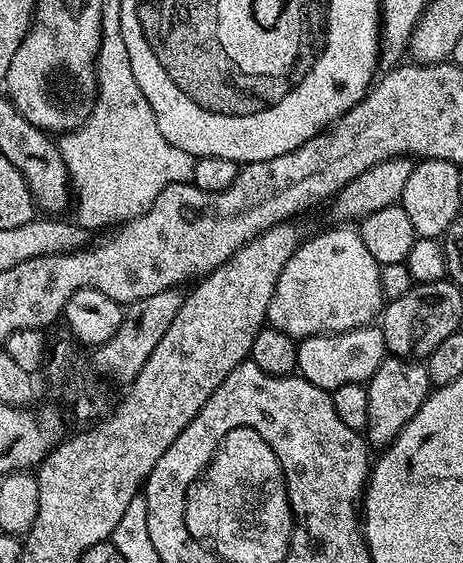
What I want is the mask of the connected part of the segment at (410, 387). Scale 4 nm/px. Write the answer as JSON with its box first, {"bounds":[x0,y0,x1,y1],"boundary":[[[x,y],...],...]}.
{"bounds":[365,355,433,447],"boundary":[[[394,355],[384,357],[381,367],[377,367],[370,381],[366,382],[366,387],[369,395],[369,423],[365,430],[365,440],[371,447],[390,445],[405,427],[405,423],[409,423],[409,419],[413,419],[417,411],[421,411],[421,407],[433,392],[426,364]]]}

